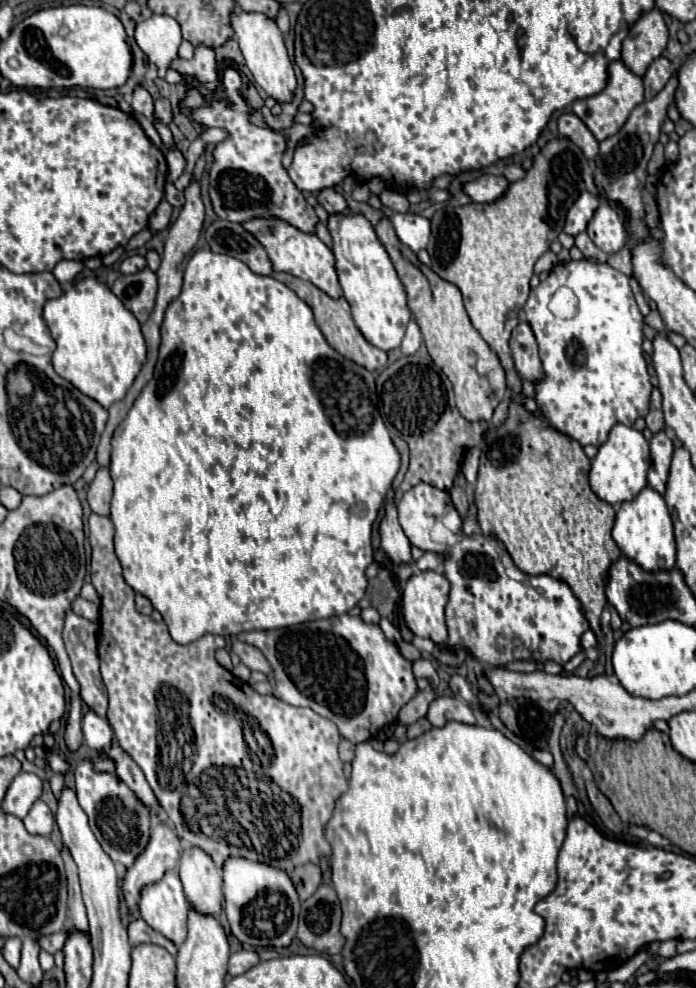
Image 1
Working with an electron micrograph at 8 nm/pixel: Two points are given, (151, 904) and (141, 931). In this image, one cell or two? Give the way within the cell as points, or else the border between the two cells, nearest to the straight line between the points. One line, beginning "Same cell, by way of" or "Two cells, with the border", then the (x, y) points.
Two cells, with the border (137, 914), (150, 927), (153, 927), (154, 931), (158, 931), (166, 939), (170, 939), (177, 948)

